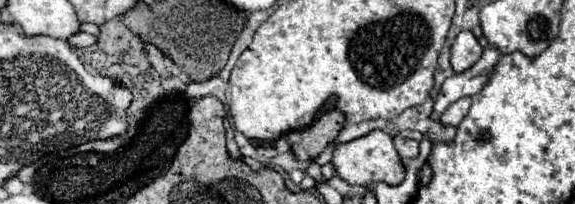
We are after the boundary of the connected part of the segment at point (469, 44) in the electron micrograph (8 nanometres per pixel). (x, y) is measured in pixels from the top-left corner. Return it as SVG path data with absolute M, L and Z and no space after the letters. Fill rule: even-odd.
M470 30L460 32L452 44L452 54L450 54L450 62L454 66L454 72L468 70L472 64L478 62L480 56L482 56L482 46L478 44L476 36Z

